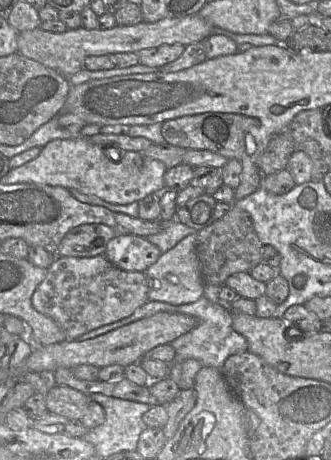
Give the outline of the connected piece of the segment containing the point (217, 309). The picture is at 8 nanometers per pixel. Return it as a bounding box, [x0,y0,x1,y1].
[77,296,248,370]

